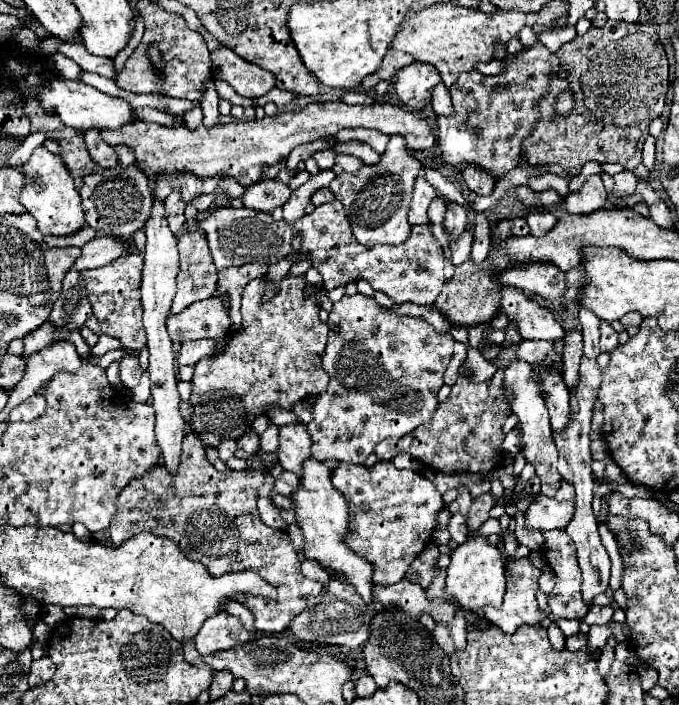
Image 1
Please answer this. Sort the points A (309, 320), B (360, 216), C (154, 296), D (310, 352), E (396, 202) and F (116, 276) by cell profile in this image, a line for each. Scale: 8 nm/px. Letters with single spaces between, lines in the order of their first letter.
A D
B E
C
F

